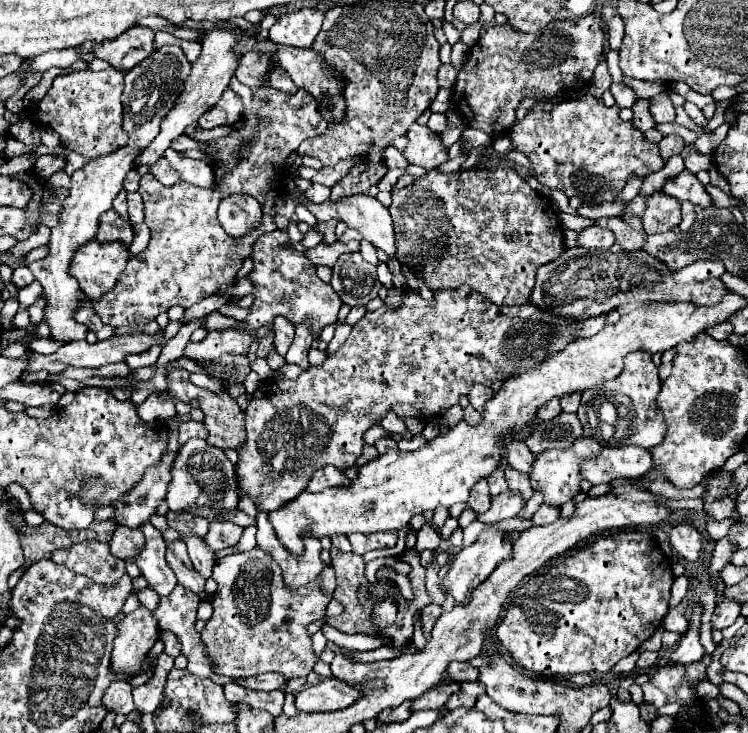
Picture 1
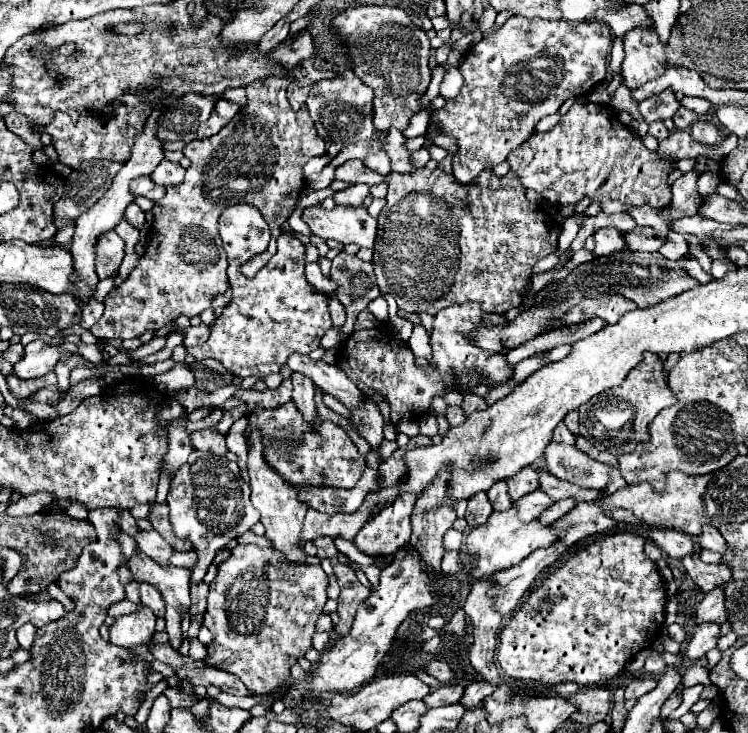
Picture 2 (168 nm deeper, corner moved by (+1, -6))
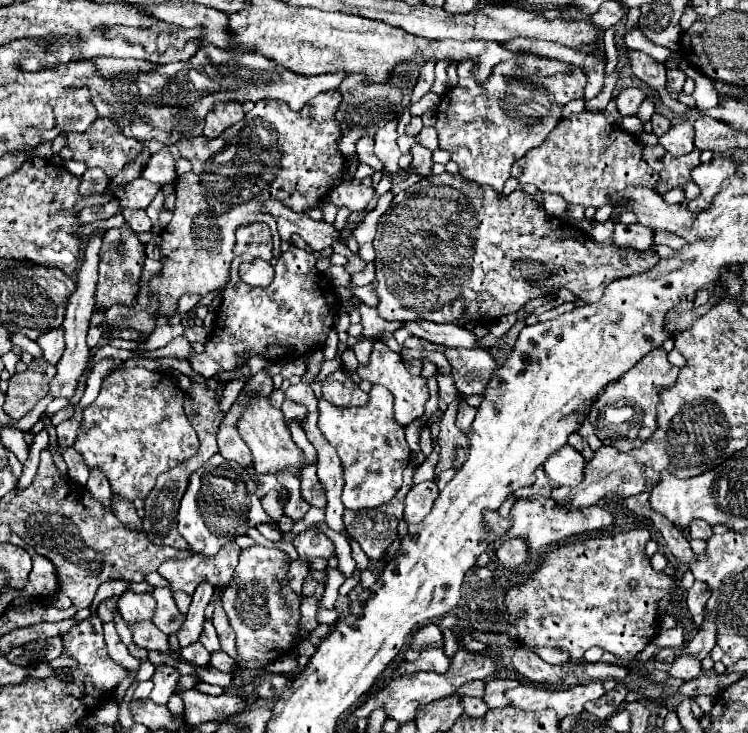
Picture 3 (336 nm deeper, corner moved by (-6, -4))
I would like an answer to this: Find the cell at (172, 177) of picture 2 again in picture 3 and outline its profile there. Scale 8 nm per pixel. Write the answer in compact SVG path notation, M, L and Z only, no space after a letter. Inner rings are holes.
M162 148L160 152L156 154L150 154L148 162L144 164L142 168L142 176L150 182L156 182L158 186L164 186L164 184L172 184L178 176L174 172L174 158L170 156L170 152L166 148Z

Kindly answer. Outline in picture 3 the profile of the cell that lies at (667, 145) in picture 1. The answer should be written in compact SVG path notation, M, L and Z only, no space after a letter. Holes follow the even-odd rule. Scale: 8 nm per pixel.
M676 120L672 122L670 130L658 138L658 144L664 146L672 156L684 156L694 150L692 136L694 136L694 128L690 120Z

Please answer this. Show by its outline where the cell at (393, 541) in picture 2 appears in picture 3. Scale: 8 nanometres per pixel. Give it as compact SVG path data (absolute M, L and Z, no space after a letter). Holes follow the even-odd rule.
M434 480L430 482L420 482L416 484L408 496L406 496L406 508L404 508L404 518L412 524L418 524L422 522L428 512L432 510L434 506L434 500L440 496L440 490L436 486Z

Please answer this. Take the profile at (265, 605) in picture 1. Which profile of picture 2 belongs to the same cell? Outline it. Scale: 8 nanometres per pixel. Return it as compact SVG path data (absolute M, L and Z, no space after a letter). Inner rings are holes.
M255 544L235 546L231 556L219 566L219 572L209 588L207 610L203 624L211 630L213 642L207 646L205 666L231 672L253 690L253 694L281 692L291 680L291 668L309 648L313 648L315 622L327 602L327 574L321 566L281 566L281 554Z

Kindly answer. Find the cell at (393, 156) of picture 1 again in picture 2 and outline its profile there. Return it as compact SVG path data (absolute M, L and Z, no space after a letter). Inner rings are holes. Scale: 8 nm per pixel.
M381 150L381 152L369 152L367 158L363 160L367 168L371 170L377 170L379 174L389 174L391 172L391 162L389 162L389 156Z

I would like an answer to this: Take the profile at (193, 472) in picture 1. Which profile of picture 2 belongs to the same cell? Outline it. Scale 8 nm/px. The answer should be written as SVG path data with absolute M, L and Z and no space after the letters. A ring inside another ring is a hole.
M193 450L189 460L181 466L181 470L177 470L175 478L171 480L167 504L171 510L169 520L173 524L173 532L179 538L189 538L199 554L199 564L191 572L193 582L203 580L207 566L219 548L245 534L259 522L259 514L249 502L249 484L243 480L237 462L229 462L225 456L215 456L201 450ZM177 488L185 492L181 498L175 498L173 494Z

